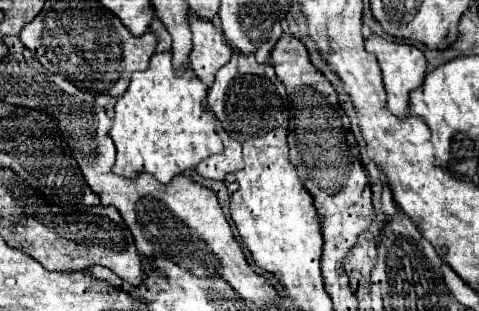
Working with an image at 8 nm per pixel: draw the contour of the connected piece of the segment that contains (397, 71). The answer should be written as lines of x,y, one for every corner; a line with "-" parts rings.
369,34
365,38
365,50
375,54
383,72
383,82
385,82
385,90
387,90
387,108
395,114
395,116
405,116
409,114
409,92
417,86
421,86
423,78
425,78
425,70
427,70
427,60
423,56
423,52
415,46
409,44
399,44
399,42
391,42
379,34

